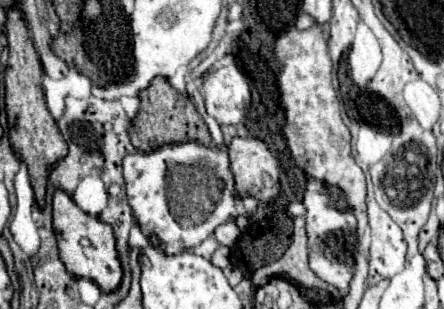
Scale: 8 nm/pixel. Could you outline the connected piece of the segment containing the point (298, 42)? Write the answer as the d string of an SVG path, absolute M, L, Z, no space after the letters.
M314 22L308 30L290 28L288 32L284 32L276 40L274 54L282 64L278 84L280 84L280 94L282 94L282 106L286 108L284 136L286 136L290 156L306 172L306 176L322 180L326 184L340 186L346 192L348 204L350 204L350 208L358 220L358 234L362 234L366 230L366 224L368 224L368 220L366 220L366 180L364 180L364 172L360 170L360 166L354 162L354 158L350 154L350 130L342 122L340 104L338 104L334 88L332 88L332 60L330 60L328 42L322 34L320 24Z

